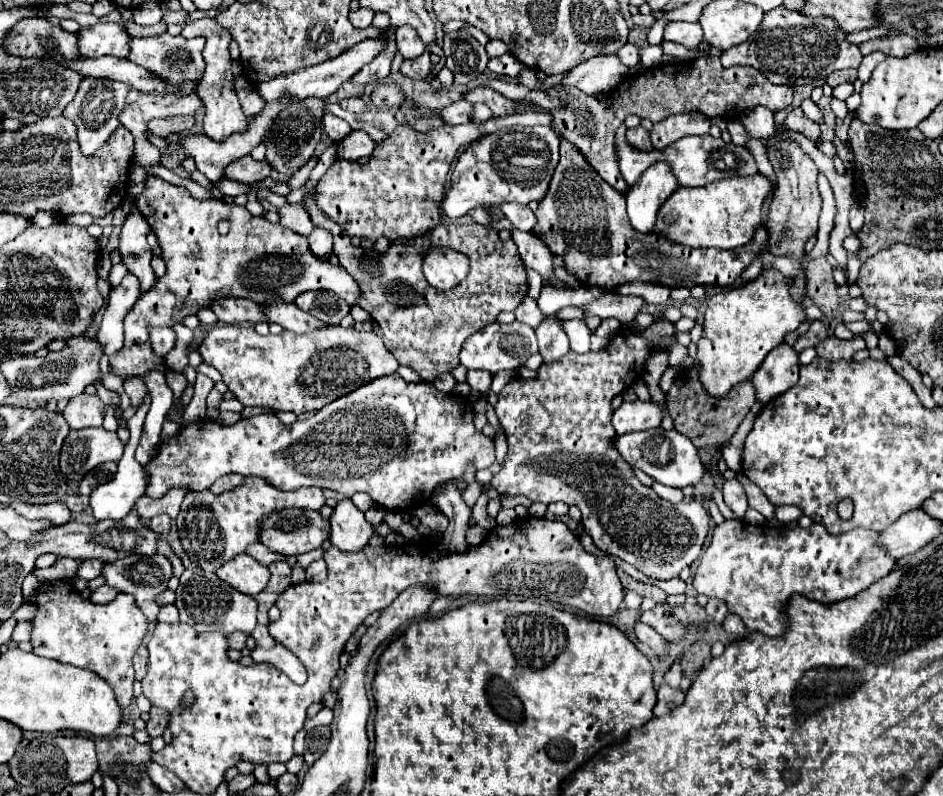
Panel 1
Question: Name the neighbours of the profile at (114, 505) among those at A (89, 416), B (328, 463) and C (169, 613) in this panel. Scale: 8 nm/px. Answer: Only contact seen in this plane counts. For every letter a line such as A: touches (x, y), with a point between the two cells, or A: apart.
A: apart
B: touches (149, 479)
C: apart

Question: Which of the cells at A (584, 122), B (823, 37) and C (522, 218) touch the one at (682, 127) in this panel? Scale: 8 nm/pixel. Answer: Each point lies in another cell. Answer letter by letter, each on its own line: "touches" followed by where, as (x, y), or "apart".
A: touches (683, 112)
B: apart
C: apart

